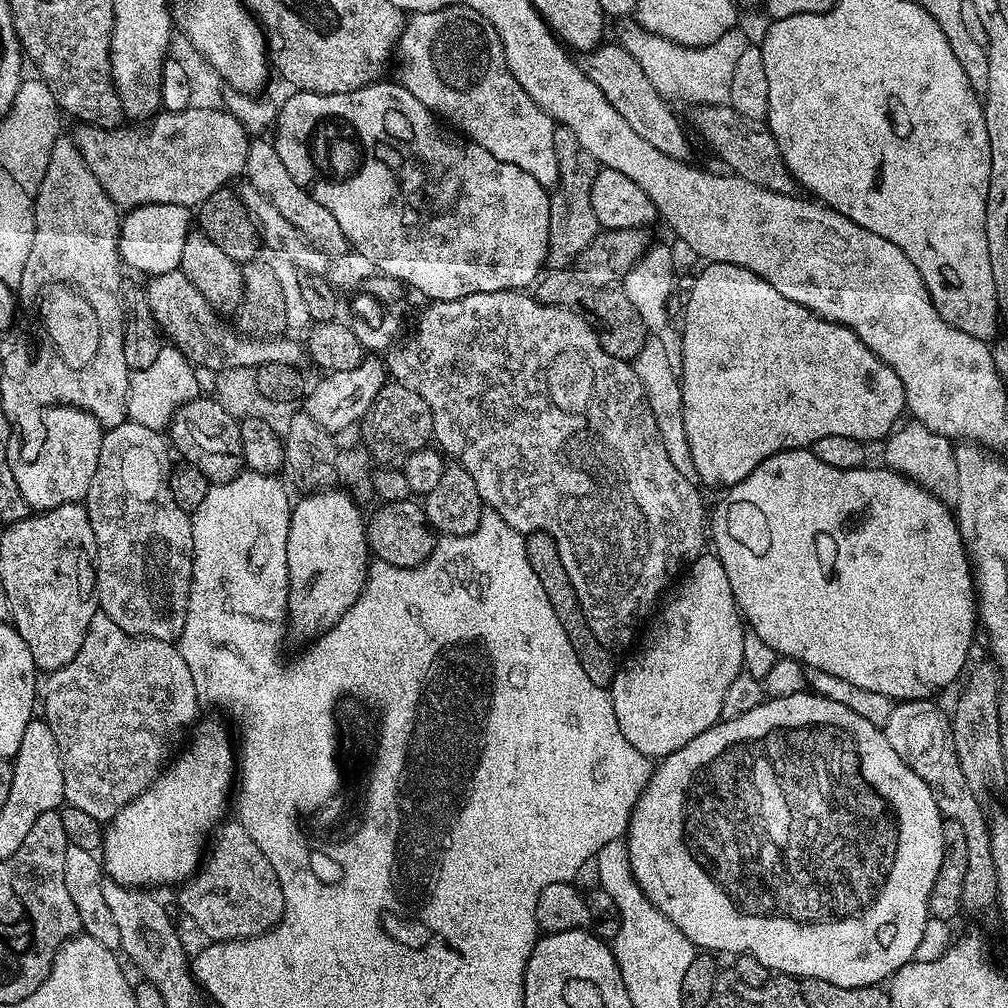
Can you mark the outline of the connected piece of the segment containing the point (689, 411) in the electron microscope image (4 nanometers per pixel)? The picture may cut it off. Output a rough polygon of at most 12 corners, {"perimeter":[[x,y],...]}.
{"perimeter":[[733,264],[682,327],[705,489],[818,438],[883,441],[904,387]]}

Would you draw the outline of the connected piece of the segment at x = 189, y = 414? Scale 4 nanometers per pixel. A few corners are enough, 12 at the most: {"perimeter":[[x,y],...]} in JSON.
{"perimeter":[[185,400],[170,444],[212,484],[245,471],[240,420]]}

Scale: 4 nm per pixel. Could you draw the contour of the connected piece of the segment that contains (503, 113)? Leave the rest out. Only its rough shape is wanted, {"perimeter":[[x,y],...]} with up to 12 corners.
{"perimeter":[[477,12],[411,13],[399,83],[441,121],[559,184],[558,125]]}

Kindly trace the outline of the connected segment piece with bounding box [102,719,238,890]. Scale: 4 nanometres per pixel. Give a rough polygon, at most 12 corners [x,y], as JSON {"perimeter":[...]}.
{"perimeter":[[214,721],[107,821],[102,867],[176,886],[229,811],[238,756]]}

